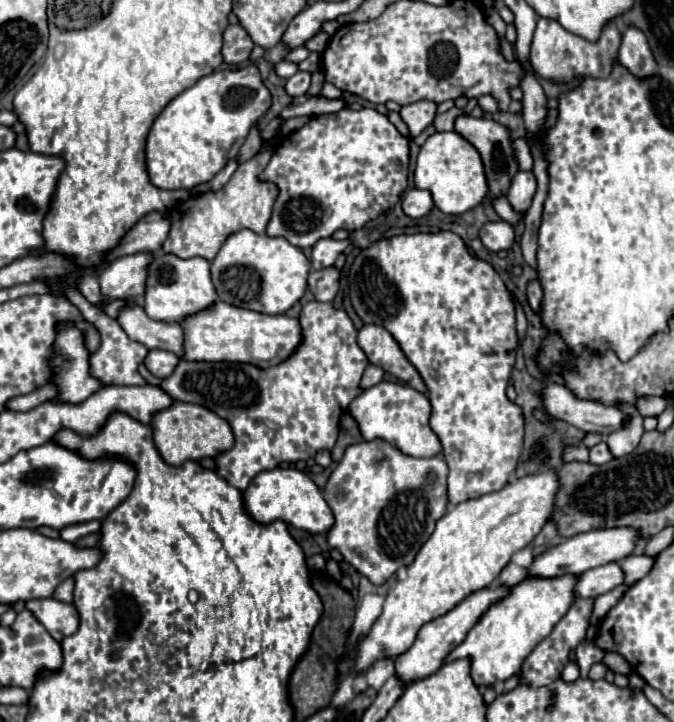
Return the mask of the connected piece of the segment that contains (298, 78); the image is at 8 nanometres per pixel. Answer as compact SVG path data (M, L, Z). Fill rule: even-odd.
M297 71L286 81L285 90L292 98L306 95L311 85L312 73Z

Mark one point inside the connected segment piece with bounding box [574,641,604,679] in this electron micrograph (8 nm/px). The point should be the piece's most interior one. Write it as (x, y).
(587, 653)

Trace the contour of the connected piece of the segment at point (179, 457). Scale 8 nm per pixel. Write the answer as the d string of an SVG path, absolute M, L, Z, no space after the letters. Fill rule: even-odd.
M174 401L172 407L154 415L152 427L154 427L154 443L168 465L182 465L184 461L190 459L200 461L206 457L218 457L220 453L234 447L234 433L228 421L202 405Z

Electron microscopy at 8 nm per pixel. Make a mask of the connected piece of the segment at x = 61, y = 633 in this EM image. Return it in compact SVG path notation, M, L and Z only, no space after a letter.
M54 597L26 601L26 609L50 631L56 641L72 635L78 629L78 611L72 603L62 603Z

